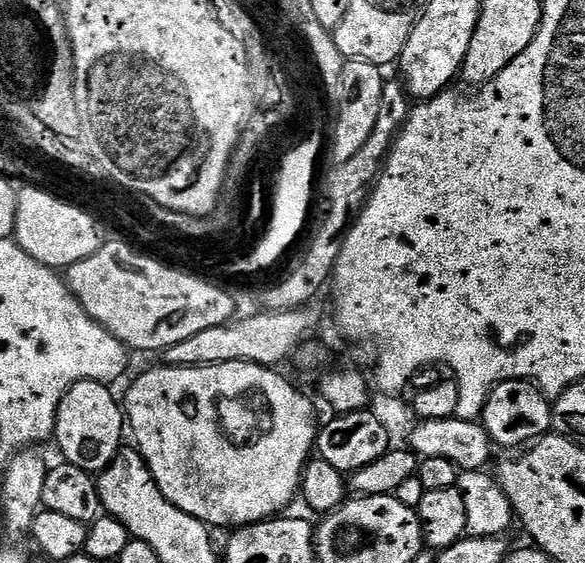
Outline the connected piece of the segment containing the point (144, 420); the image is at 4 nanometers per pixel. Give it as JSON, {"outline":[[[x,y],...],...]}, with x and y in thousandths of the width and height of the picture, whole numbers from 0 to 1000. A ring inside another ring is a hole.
{"outline":[[[388,641],[371,648],[311,648],[282,647],[280,655],[253,655],[219,691],[219,719],[215,712],[215,755],[227,776],[231,796],[239,799],[246,812],[253,835],[267,854],[268,865],[284,879],[297,901],[318,908],[332,922],[349,927],[357,936],[369,933],[436,933],[439,925],[456,925],[474,915],[484,913],[485,904],[499,888],[508,888],[516,869],[520,829],[530,817],[530,806],[540,794],[540,773],[544,767],[544,746],[540,748],[540,726],[533,712],[513,691],[504,691],[482,664],[472,663],[470,654],[426,641]]]}

